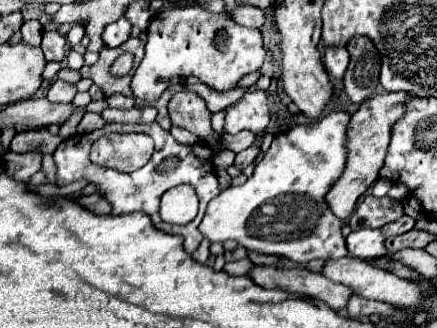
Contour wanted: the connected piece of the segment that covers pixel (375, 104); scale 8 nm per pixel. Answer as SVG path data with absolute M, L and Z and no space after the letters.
M387 92L375 96L371 100L365 100L361 108L351 116L345 138L345 148L347 148L345 170L327 192L327 206L331 208L331 212L335 212L335 216L341 216L341 220L351 216L359 196L363 196L365 190L379 178L379 170L383 166L391 140L391 128L405 112L405 96L407 96L405 92Z

